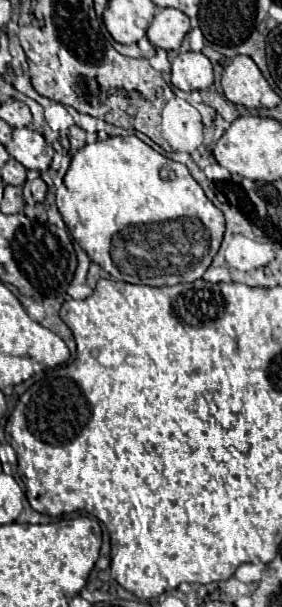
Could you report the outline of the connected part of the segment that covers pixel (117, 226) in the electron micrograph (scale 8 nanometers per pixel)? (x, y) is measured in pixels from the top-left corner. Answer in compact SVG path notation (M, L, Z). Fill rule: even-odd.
M112 136L108 140L100 140L100 142L92 142L86 144L84 148L80 148L70 162L70 168L64 176L64 184L56 190L56 204L58 210L72 234L72 238L78 242L78 246L82 250L86 250L86 254L90 256L92 262L100 264L110 276L112 280L124 280L130 284L146 284L146 286L174 286L174 284L182 284L182 282L194 282L198 278L202 278L202 274L208 270L208 266L212 264L212 258L216 256L222 236L224 236L224 216L222 212L206 198L204 190L200 188L200 184L190 176L188 168L184 164L178 164L166 156L162 156L160 152L156 152L154 148L150 148L146 142L142 142L138 136Z

